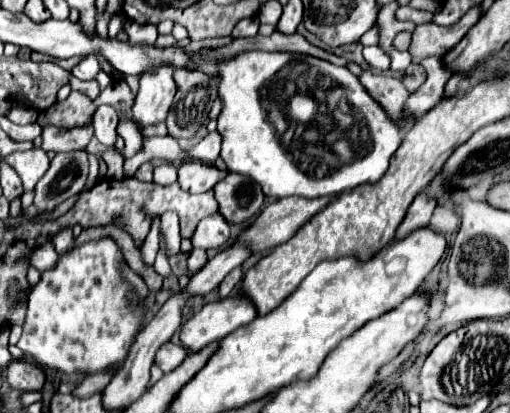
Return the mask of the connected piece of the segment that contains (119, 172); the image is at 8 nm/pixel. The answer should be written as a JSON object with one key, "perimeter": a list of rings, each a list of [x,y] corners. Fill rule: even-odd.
{"perimeter":[[[108,149],[103,153],[102,159],[107,165],[107,177],[115,180],[125,178],[124,159],[121,153],[115,149]]]}

